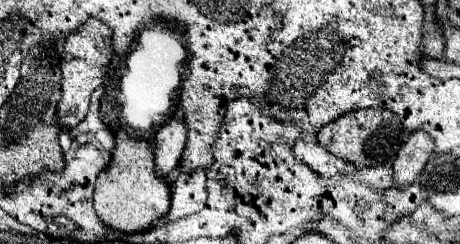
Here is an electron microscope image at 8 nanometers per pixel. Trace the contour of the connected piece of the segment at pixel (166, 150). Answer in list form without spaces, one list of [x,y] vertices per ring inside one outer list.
[[[172,116],[168,124],[164,124],[154,136],[154,154],[156,154],[156,170],[164,176],[170,174],[180,164],[182,150],[186,146],[188,126],[184,126],[182,118]]]

